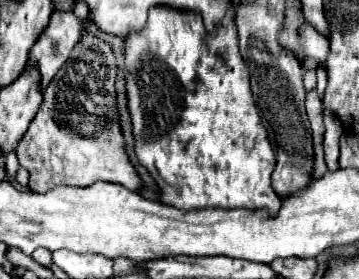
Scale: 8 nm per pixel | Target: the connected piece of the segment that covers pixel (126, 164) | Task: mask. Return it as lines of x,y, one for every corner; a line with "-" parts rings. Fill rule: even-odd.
84,34
44,90
44,102
16,146
20,164
30,172
32,192
46,192
56,186
86,188
96,182
122,184
134,192
144,188
136,166
128,158
118,120
114,88
118,72
120,64
112,46
94,34

